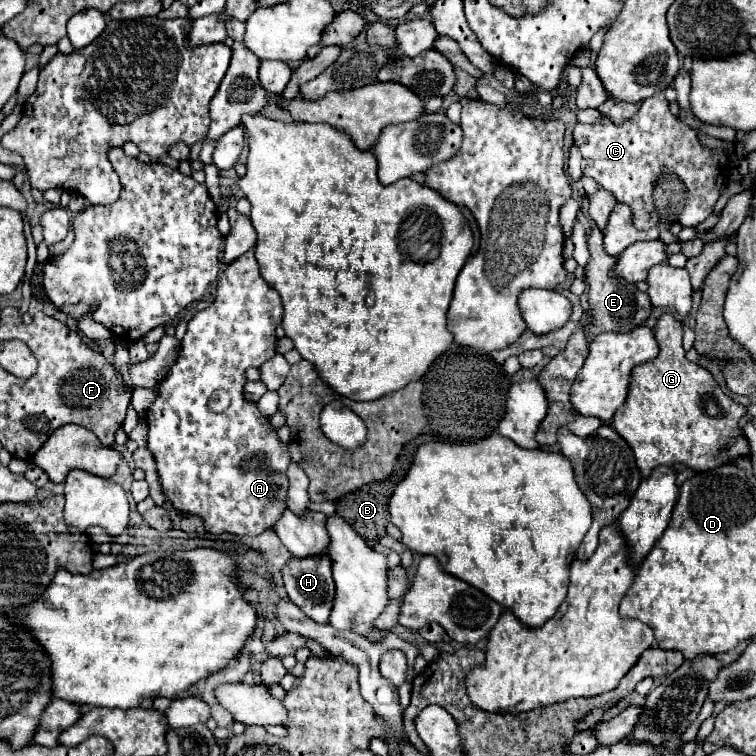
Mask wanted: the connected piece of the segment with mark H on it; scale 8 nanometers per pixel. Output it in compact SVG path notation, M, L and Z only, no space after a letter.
M312 556L312 558L306 558L306 560L292 558L282 568L282 576L284 576L284 586L286 586L290 600L314 622L328 624L328 616L330 616L332 604L334 604L334 590L336 590L334 580L332 580L330 556Z

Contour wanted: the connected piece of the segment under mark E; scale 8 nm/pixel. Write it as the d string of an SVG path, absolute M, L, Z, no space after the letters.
M592 228L588 238L592 260L586 266L586 282L588 282L588 294L590 294L588 310L592 312L592 318L590 318L592 328L586 332L588 340L598 336L600 332L630 332L632 328L640 326L650 316L650 310L652 310L648 296L640 292L636 284L628 284L626 280L616 280L616 276L612 276L612 268L616 266L616 260L604 252L602 238L604 238L602 230Z

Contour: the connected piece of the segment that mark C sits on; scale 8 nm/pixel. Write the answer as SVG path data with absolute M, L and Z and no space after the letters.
M656 92L644 100L642 108L620 126L612 124L608 118L596 124L578 122L574 128L574 142L582 152L584 176L594 178L602 188L610 190L618 202L626 202L632 208L634 226L638 230L648 230L658 222L652 208L652 182L662 166L676 170L690 192L684 212L678 216L682 226L696 226L714 212L722 182L726 178L728 156L724 160L724 154L702 146L696 130L672 116L668 100L662 92Z

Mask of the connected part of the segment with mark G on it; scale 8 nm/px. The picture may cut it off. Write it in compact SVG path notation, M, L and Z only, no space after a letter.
M664 314L656 320L654 336L660 344L660 358L640 364L630 372L626 404L612 418L612 426L616 428L616 432L620 432L620 436L624 436L624 440L634 450L636 464L642 476L650 476L650 472L662 464L680 462L694 470L708 470L726 464L732 458L748 456L748 442L740 440L742 432L738 428L738 420L746 414L746 408L742 404L736 404L730 396L726 396L706 368L686 358L686 350L682 348L682 324L674 320L670 314Z

